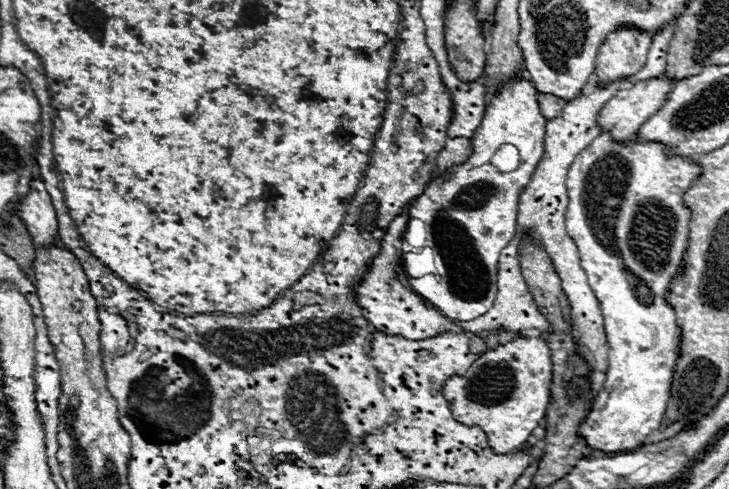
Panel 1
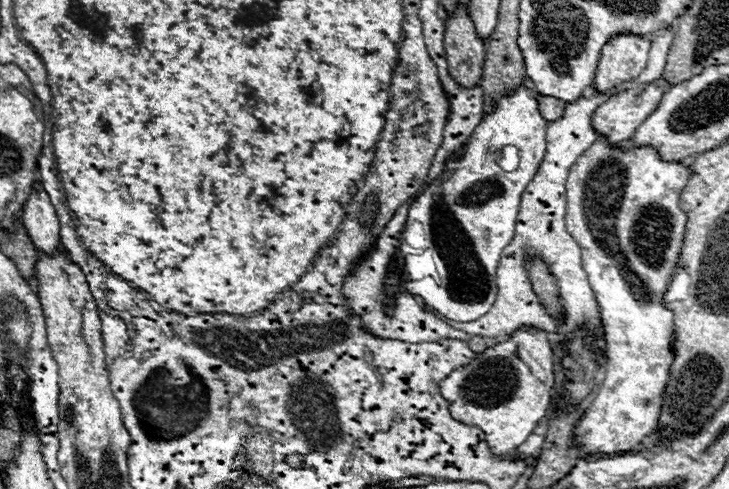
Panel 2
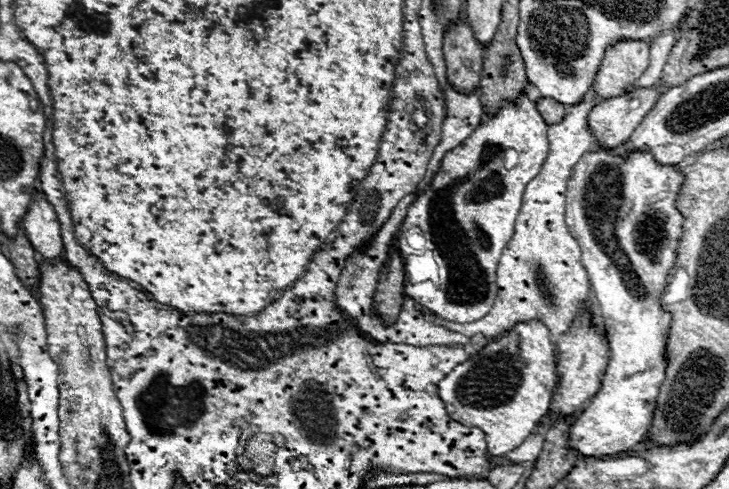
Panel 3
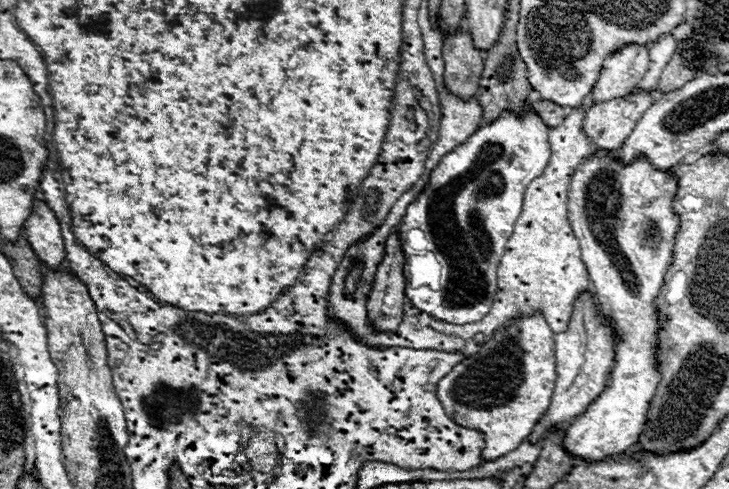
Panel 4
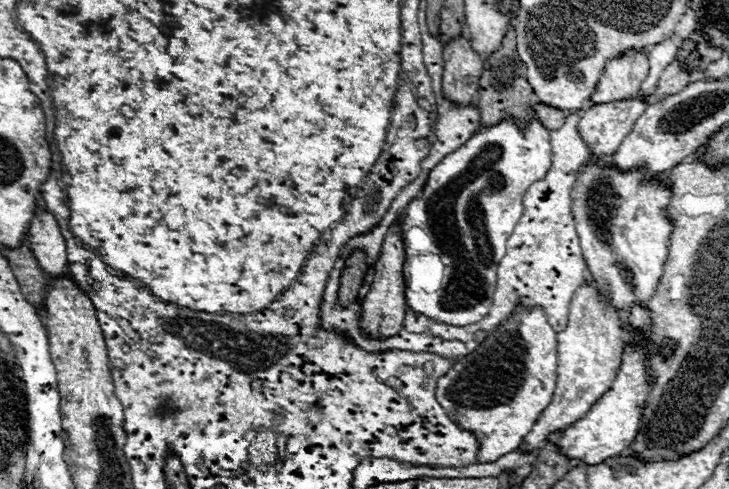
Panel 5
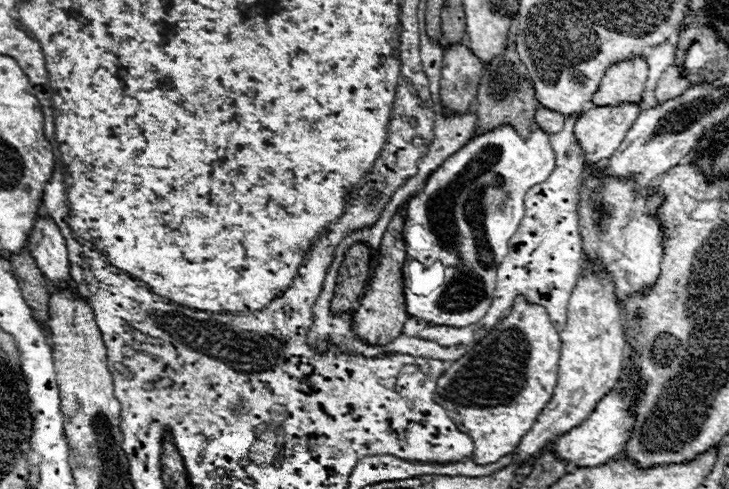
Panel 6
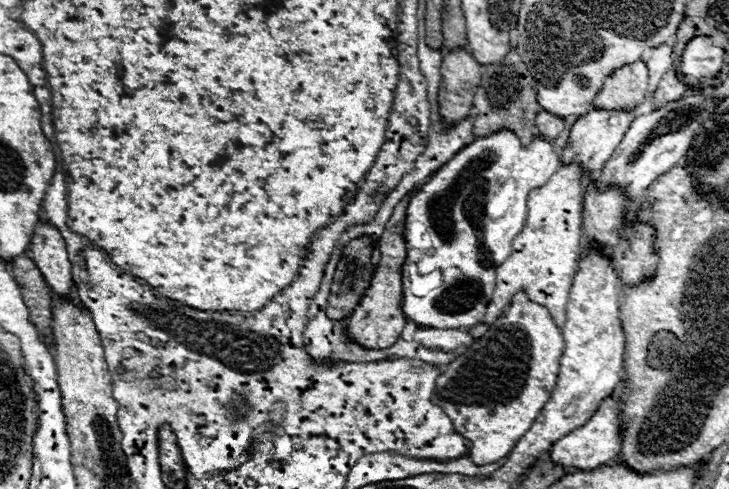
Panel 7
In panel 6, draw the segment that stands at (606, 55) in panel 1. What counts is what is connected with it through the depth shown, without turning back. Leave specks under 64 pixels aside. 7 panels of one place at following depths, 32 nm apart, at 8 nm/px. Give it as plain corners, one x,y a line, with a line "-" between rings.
636,58
634,62
622,62
612,66
594,94
592,102
596,106
622,106
628,102
642,102
644,86
648,80
648,64
644,58

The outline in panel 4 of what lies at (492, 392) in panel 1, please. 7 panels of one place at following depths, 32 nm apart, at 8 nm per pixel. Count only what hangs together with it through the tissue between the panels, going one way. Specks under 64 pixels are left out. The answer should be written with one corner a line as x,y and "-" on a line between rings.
536,312
528,318
514,318
500,332
492,334
478,352
466,356
460,364
456,364
440,382
436,396
442,402
446,414
450,418
470,430
478,430
484,438
482,460
492,462
512,450
516,450
526,436
532,432
538,418
546,412
552,392
556,386
556,350
554,350
554,332
546,324
544,316

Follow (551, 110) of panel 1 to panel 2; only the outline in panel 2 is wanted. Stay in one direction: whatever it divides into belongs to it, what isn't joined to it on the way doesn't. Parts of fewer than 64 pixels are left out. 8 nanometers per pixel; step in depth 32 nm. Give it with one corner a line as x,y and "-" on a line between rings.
538,96
538,110
546,122
556,122
564,114
564,108
566,104
560,104
558,100

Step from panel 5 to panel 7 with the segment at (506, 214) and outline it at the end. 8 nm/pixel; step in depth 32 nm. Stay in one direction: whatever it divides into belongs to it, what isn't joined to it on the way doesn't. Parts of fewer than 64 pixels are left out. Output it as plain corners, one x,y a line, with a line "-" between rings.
500,130
486,138
476,138
472,144
464,146
454,154
444,166
440,166
434,176
416,192
406,210
406,248
408,256
404,270
410,264
418,266
420,274
430,274
436,268
442,272
440,288
426,296
414,296
402,278
402,312
404,318
426,328
470,328
480,322
486,314
490,296
494,292
496,266
506,260
512,252
512,242
516,234
522,232
528,218
528,194
530,190
544,186
558,168
558,154
552,150
548,140
536,138
528,148
524,148
516,134

